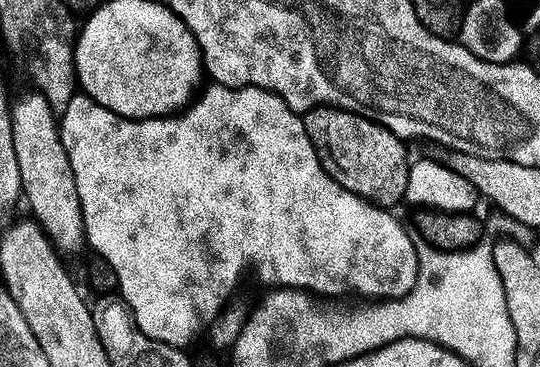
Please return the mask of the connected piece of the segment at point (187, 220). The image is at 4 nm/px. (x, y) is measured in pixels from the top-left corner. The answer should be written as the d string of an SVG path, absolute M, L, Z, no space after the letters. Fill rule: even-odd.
M210 83L200 89L196 99L184 110L171 116L152 116L149 120L128 120L125 116L99 106L89 96L74 94L71 102L67 102L67 106L60 113L59 127L61 141L75 174L75 186L79 190L88 247L93 248L96 255L102 256L111 266L111 270L115 270L120 299L132 312L137 329L147 334L147 338L164 344L185 346L201 327L202 331L218 319L222 309L234 299L233 291L248 264L257 271L257 276L263 283L273 284L269 286L288 286L315 296L321 294L325 296L323 298L337 298L333 296L345 296L350 292L351 295L361 296L357 298L364 298L369 302L394 300L407 294L415 286L417 245L410 229L405 229L393 217L392 211L351 194L351 190L332 180L323 170L317 151L313 149L304 119L298 113L292 112L287 102L283 102L283 98L265 88L228 88L222 84Z

